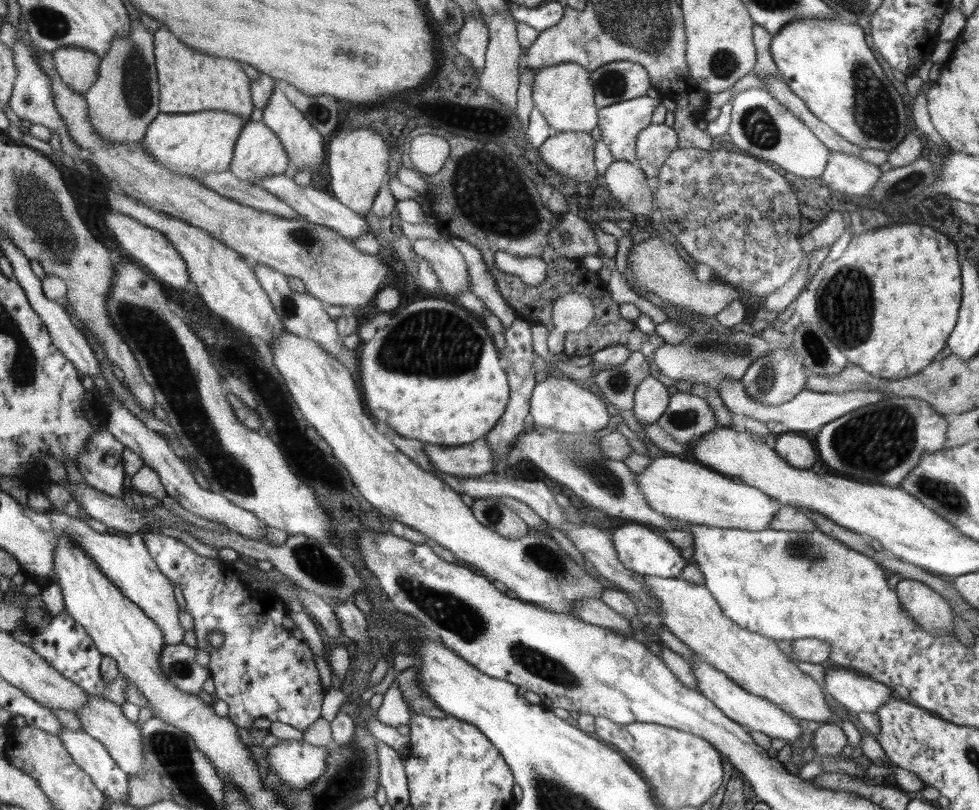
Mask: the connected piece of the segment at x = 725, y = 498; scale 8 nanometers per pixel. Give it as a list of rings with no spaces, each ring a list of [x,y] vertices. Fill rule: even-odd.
[[[660,456],[651,459],[646,468],[635,476],[637,488],[654,512],[662,514],[664,518],[688,524],[760,531],[768,528],[768,523],[778,511],[776,503],[759,489],[682,456]]]

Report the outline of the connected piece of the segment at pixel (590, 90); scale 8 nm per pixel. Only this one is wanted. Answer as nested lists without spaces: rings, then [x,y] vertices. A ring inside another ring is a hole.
[[[576,62],[546,66],[534,75],[532,100],[546,122],[560,132],[590,132],[598,126],[598,109],[594,88],[590,84],[590,71]]]

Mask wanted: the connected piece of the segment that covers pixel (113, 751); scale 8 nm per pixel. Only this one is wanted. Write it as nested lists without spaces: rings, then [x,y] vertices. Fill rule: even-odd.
[[[88,696],[88,698],[88,702],[76,712],[78,719],[82,721],[82,730],[101,742],[119,767],[126,771],[126,774],[142,775],[142,772],[149,768],[149,765],[144,757],[140,726],[124,715],[122,707],[112,704],[110,700],[96,698],[96,696]]]

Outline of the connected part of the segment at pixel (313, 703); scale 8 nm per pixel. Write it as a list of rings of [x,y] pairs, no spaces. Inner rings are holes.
[[[147,533],[144,544],[150,556],[160,568],[163,576],[180,588],[186,601],[185,611],[194,618],[196,647],[204,649],[210,655],[207,668],[215,684],[215,699],[224,700],[229,706],[227,717],[238,727],[249,730],[254,721],[260,717],[270,722],[289,724],[300,732],[307,730],[313,722],[320,718],[320,711],[325,686],[321,683],[318,667],[314,662],[314,654],[306,644],[302,631],[288,616],[289,608],[276,595],[275,591],[251,590],[238,574],[232,564],[220,558],[198,555],[186,543],[172,536]],[[208,632],[220,632],[224,641],[220,647],[213,647],[208,641]]]

